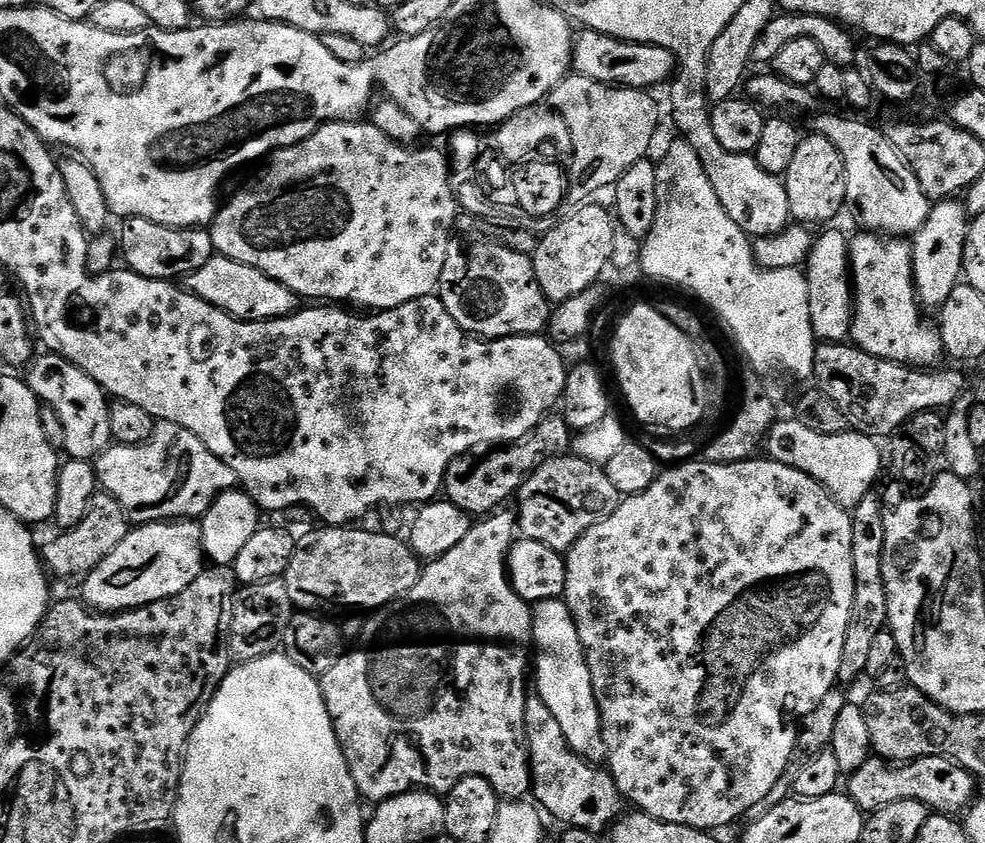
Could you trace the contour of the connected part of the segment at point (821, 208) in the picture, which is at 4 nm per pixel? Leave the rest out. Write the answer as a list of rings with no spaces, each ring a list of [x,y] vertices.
[[[815,134],[805,135],[790,161],[790,170],[784,172],[782,179],[790,202],[790,217],[795,223],[828,226],[840,211],[845,211],[848,203],[846,162],[842,162],[842,154],[838,154],[838,146],[834,146],[830,138]]]

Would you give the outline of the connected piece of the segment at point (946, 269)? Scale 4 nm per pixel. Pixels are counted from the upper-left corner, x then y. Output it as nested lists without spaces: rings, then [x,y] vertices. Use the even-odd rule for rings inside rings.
[[[959,199],[941,200],[931,205],[928,220],[911,237],[912,281],[916,283],[916,299],[921,309],[939,310],[961,283],[969,223],[968,209]]]

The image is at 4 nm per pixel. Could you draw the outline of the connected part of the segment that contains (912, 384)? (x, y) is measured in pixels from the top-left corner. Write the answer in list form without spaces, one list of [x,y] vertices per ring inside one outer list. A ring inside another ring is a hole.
[[[820,342],[816,345],[812,376],[820,391],[828,395],[830,402],[834,402],[842,414],[846,414],[849,425],[855,431],[863,436],[888,438],[912,416],[921,412],[948,410],[958,397],[965,395],[962,373],[936,371],[940,370],[921,370],[898,362],[879,360],[851,342]]]

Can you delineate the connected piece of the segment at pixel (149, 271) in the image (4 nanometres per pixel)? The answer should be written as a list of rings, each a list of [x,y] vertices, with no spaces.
[[[137,216],[127,217],[121,224],[124,225],[118,235],[119,255],[139,276],[176,282],[179,276],[187,278],[194,270],[202,270],[214,255],[212,233],[204,228],[171,228]]]

